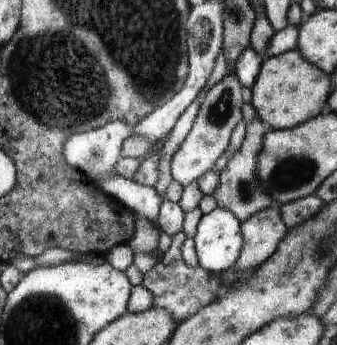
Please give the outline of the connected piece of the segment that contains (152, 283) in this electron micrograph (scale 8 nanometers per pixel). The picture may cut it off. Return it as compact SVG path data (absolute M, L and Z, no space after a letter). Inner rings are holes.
M182 231L175 234L168 250L158 257L157 263L147 272L142 281L142 286L153 294L153 308L170 311L177 321L191 317L202 307L208 306L222 291L217 278L219 274L212 274L200 266L192 268L184 264L178 252L178 244L184 242L186 237Z

